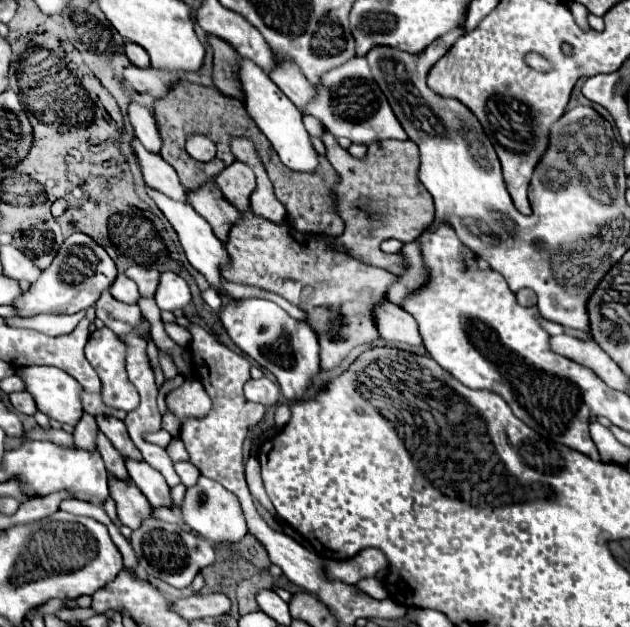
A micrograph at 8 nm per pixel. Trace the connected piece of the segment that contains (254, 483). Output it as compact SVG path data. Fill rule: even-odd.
M249 457L249 465L247 465L247 485L249 485L249 491L253 493L253 497L257 497L263 507L269 511L269 513L275 513L265 489L263 489L263 481L261 481L261 473L259 473L259 461L255 457Z

